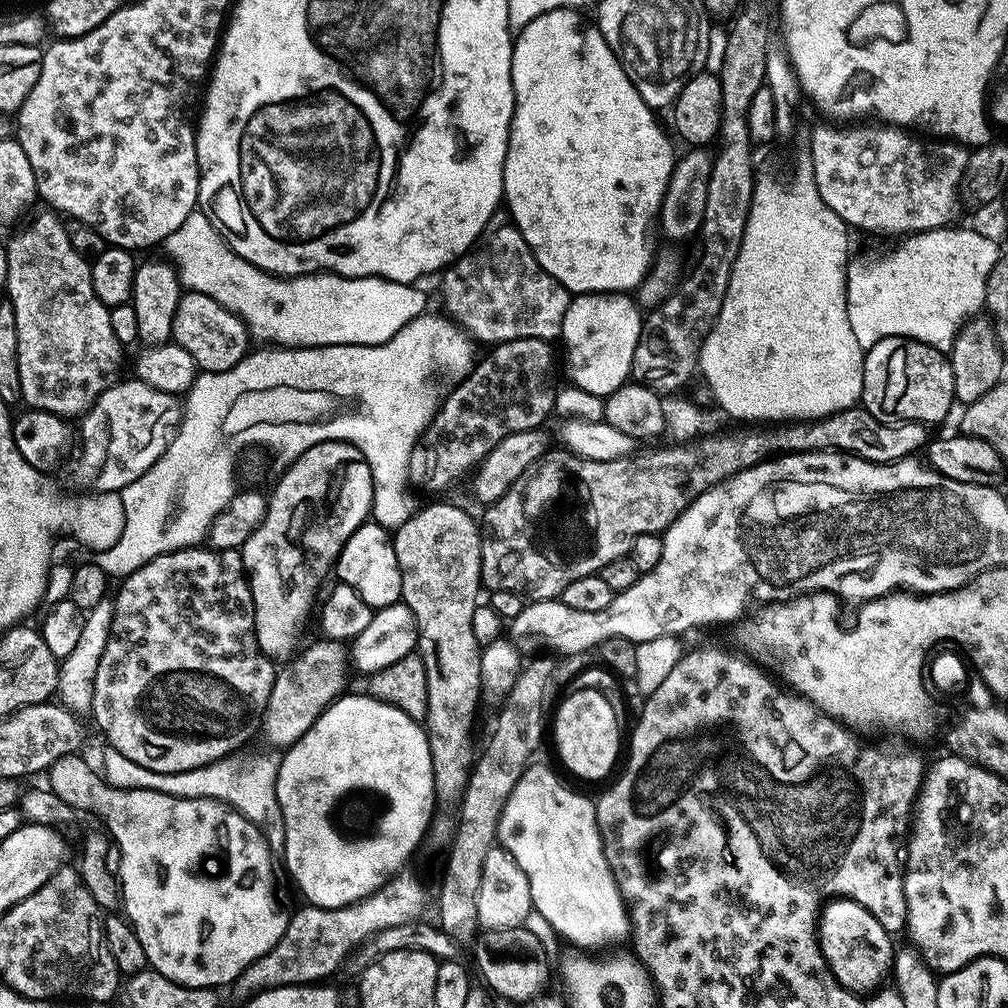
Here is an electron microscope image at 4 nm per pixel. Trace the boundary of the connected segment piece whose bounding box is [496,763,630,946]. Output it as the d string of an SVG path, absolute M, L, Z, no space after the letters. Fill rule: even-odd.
M535 764L525 768L502 810L496 830L499 847L505 848L518 862L522 874L526 874L535 915L540 915L554 931L582 946L602 944L613 937L625 939L630 932L630 913L604 857L595 803L567 788L550 769Z

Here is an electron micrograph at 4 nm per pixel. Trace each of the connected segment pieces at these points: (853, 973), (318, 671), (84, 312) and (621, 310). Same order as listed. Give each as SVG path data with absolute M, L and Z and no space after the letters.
M833 898L825 903L818 921L818 935L820 938L820 949L826 958L829 970L834 974L834 978L843 988L857 994L872 994L877 991L889 979L892 971L894 959L894 947L892 948L893 937L884 929L882 922L870 914L858 902L845 900L843 898Z
M324 638L321 644L312 644L304 653L302 652L277 671L276 681L270 690L270 702L262 717L262 732L268 735L269 740L274 743L271 745L274 746L295 744L302 738L302 734L306 734L306 730L310 730L310 726L323 714L324 709L345 691L344 679L348 676L348 668L350 672L350 652L341 641Z
M44 210L6 245L8 278L6 299L14 306L14 322L18 334L18 378L22 382L22 400L29 409L52 412L55 416L79 417L91 408L107 388L121 379L125 349L114 338L110 326L110 310L94 294L92 266L70 246L65 221Z
M598 292L575 295L567 306L560 335L561 341L564 340L568 372L572 376L573 387L607 398L621 385L627 383L631 375L634 350L641 336L643 321L644 316L637 301L627 293Z

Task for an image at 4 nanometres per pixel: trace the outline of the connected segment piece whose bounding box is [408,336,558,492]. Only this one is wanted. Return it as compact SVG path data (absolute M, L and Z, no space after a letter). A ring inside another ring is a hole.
M537 336L505 340L504 343L495 345L489 351L492 353L485 360L483 357L473 367L470 375L443 397L440 411L420 437L419 444L412 449L408 467L411 483L430 492L448 488L452 480L468 471L471 473L481 460L487 458L490 450L494 450L494 446L498 446L498 442L502 442L510 434L539 429L543 425L540 423L548 415L551 417L556 407L558 384L552 381L552 371L556 368L556 356L552 353L552 347L549 341L539 340Z

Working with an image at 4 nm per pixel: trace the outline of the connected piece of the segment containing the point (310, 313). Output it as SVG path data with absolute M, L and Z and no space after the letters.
M199 210L191 212L166 238L162 245L168 251L167 259L176 269L181 285L189 292L201 292L214 302L226 306L246 327L253 341L264 340L268 346L285 348L321 348L327 344L381 344L402 326L406 326L415 316L425 315L424 296L416 284L399 284L393 280L383 280L381 276L337 276L335 274L313 274L285 278L264 272L258 266L246 262L220 236L220 231L208 221L208 216Z

